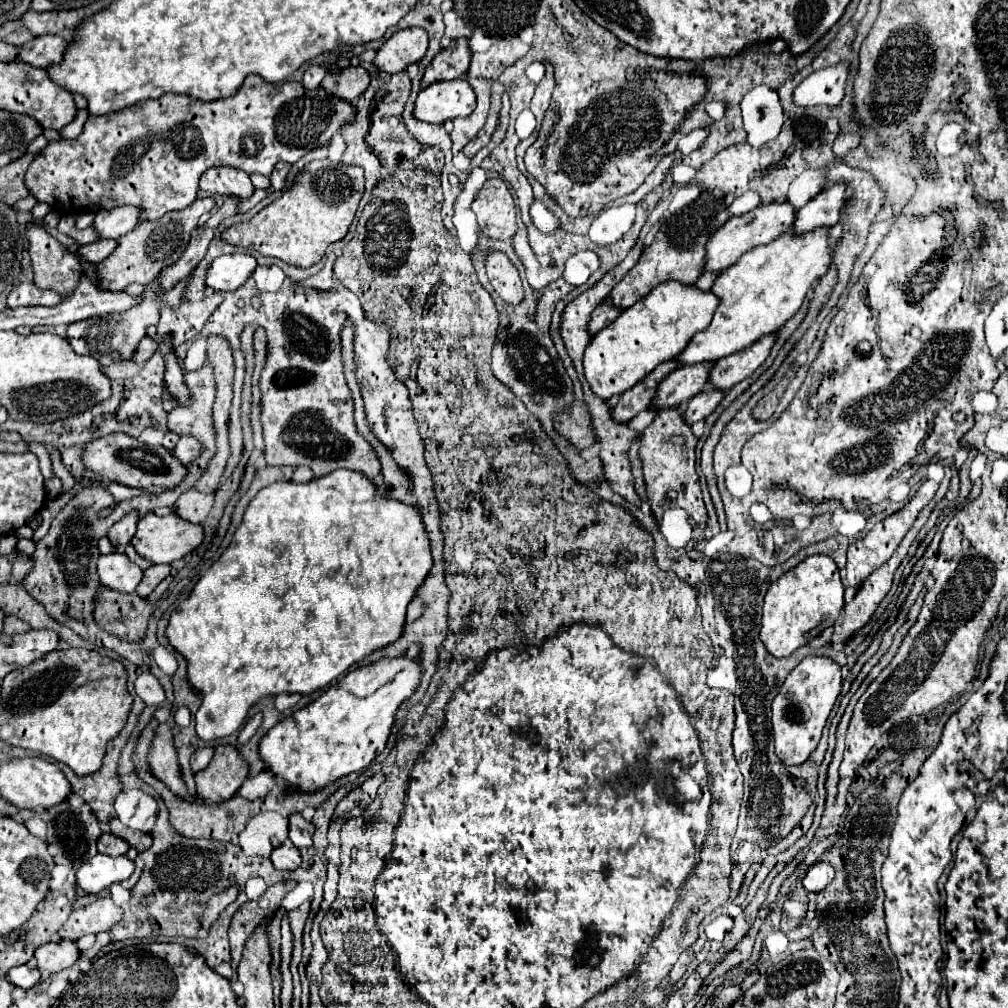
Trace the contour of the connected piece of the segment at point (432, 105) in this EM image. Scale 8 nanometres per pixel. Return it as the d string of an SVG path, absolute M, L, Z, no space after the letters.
M466 78L440 80L418 94L414 116L424 122L444 124L458 116L468 116L476 108L476 94Z

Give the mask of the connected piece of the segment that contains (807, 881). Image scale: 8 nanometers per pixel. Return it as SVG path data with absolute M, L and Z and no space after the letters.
M818 862L808 870L802 884L808 892L822 892L832 880L834 880L834 868L828 862Z

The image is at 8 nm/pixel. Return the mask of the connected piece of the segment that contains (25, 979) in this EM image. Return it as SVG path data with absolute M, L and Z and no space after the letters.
M34 962L24 964L24 966L16 966L6 976L14 986L24 988L24 990L30 990L32 986L36 986L40 982L40 970L34 966Z

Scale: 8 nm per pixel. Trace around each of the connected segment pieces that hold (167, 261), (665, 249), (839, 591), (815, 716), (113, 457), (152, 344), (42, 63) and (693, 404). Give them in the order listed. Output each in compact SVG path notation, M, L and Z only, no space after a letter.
M198 198L188 208L168 212L166 216L154 220L154 222L140 222L134 232L122 236L118 240L116 250L96 264L100 286L104 290L124 290L132 282L150 282L154 276L158 276L164 268L172 266L184 252L192 230L198 226L198 218L204 212L210 212L214 208L214 198Z
M706 192L700 198L696 198L692 204L684 206L682 210L674 212L656 232L652 238L652 244L642 252L638 264L622 278L622 282L610 292L612 304L620 304L620 308L630 308L640 298L652 292L660 282L676 280L684 284L694 284L700 274L704 272L704 244L708 242L708 236L720 228L720 224L726 224L730 218L728 212L728 200L724 194Z
M826 554L808 556L796 568L770 584L764 596L760 640L776 658L786 658L800 646L818 638L828 626L834 626L844 606L844 586L836 562Z
M806 656L786 678L776 700L772 702L772 734L776 756L784 764L802 764L818 746L822 728L840 694L840 664L828 656Z
M110 434L106 438L98 438L84 448L84 464L88 470L100 474L106 480L114 480L134 488L154 488L154 490L172 490L176 488L186 476L188 468L172 456L172 450L164 446L150 446L142 444L136 438L126 434Z
M146 336L146 338L140 342L140 346L138 346L138 352L136 352L136 356L134 356L134 362L150 360L150 358L152 358L152 354L154 354L156 350L158 350L156 340L152 340L150 336Z
M44 34L44 36L36 36L32 42L26 42L18 56L22 62L26 62L30 66L46 70L46 68L62 62L66 46L68 46L68 42L62 36Z
M708 388L708 390L696 394L688 402L688 408L684 412L686 422L694 424L698 420L704 420L708 414L712 414L716 410L716 406L722 402L722 398L724 398L724 392L716 392L716 388Z

